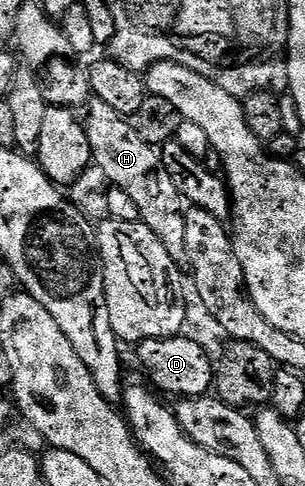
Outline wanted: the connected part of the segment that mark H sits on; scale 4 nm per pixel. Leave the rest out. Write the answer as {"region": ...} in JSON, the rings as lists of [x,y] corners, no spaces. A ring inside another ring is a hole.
{"region":[[[93,98],[87,104],[83,123],[87,130],[87,142],[91,142],[93,164],[110,181],[112,187],[123,190],[131,202],[135,202],[135,210],[139,210],[141,223],[149,227],[167,246],[167,254],[178,262],[184,261],[186,245],[185,211],[179,190],[175,190],[175,182],[167,175],[167,169],[161,161],[160,151],[154,145],[143,142],[135,130],[132,119],[119,114],[107,102]]]}

